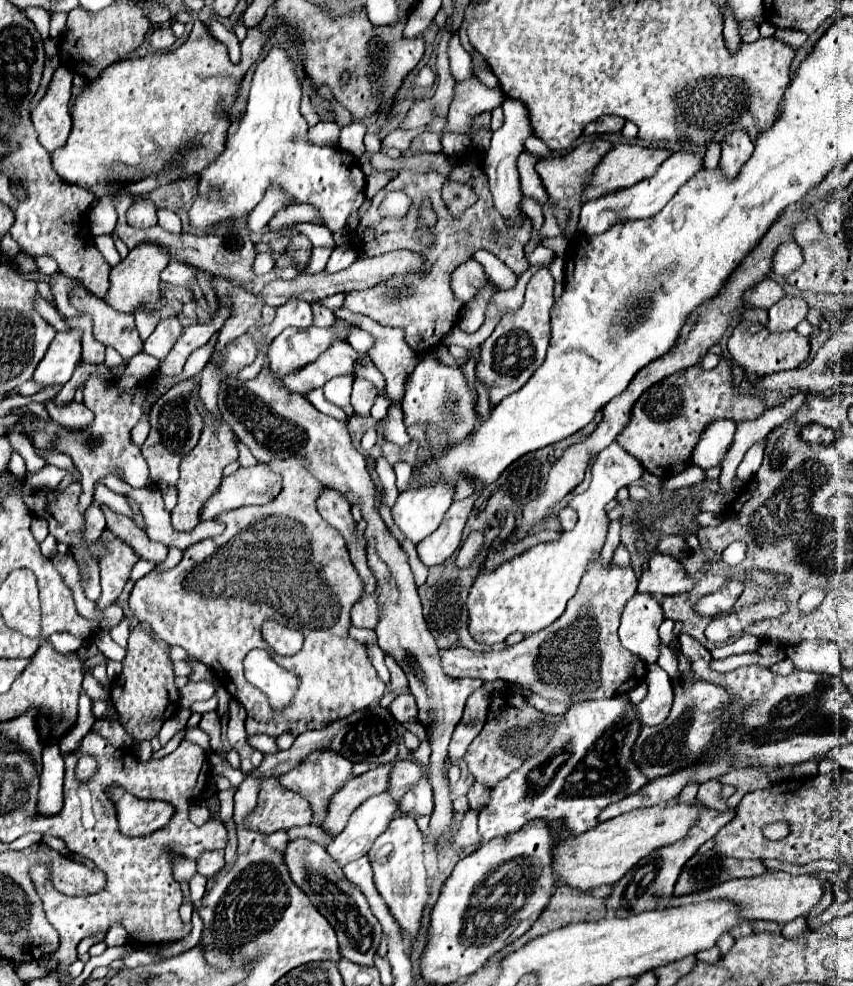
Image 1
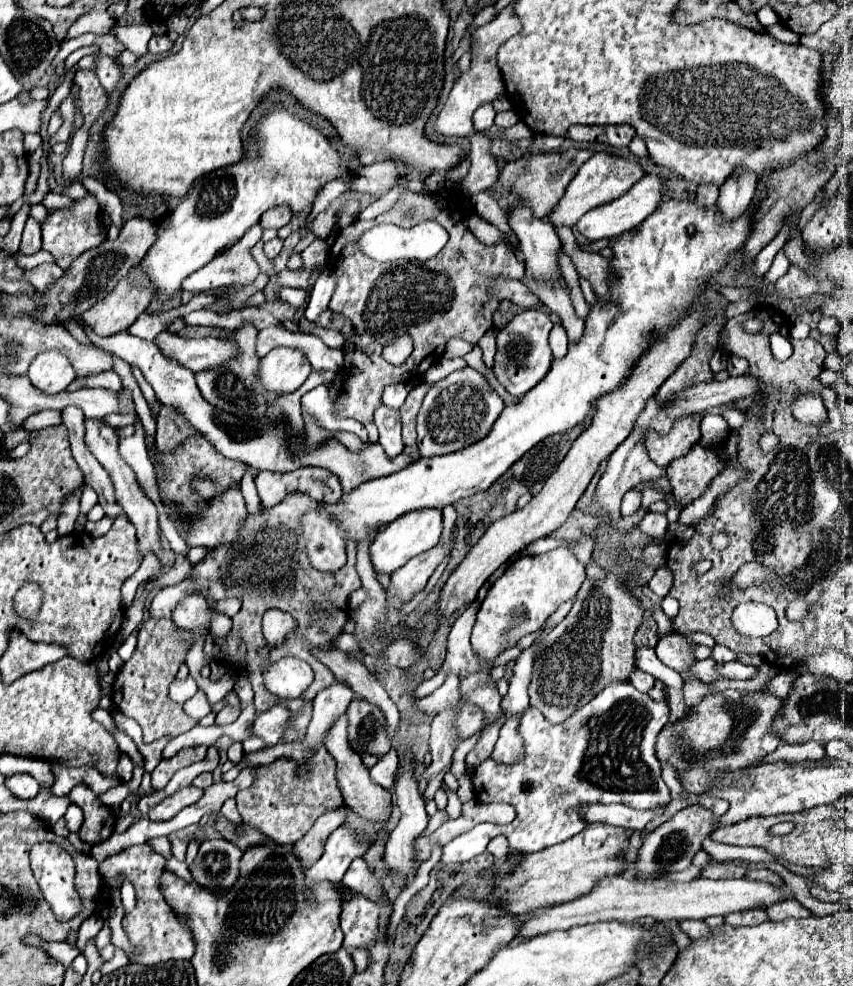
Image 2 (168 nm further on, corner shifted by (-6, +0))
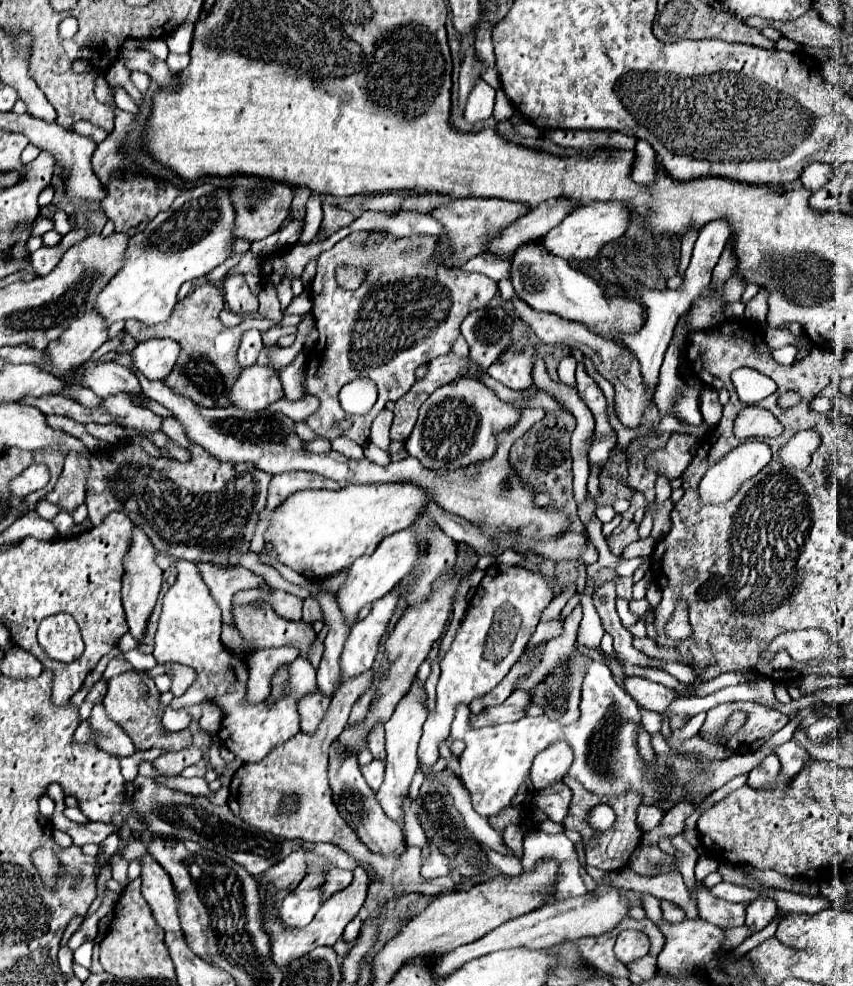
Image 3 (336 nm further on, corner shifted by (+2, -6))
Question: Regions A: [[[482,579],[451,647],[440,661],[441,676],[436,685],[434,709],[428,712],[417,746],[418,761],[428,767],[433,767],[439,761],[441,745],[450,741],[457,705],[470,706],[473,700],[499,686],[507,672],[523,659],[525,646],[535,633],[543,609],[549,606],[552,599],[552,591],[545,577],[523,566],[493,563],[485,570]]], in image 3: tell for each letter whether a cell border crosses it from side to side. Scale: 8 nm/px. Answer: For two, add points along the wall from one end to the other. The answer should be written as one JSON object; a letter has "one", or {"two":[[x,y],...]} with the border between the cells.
{"A":"one"}

